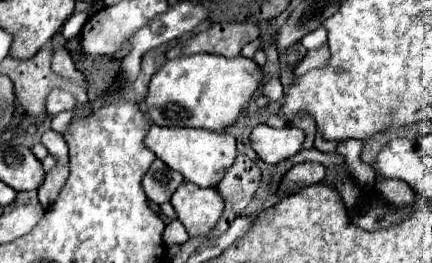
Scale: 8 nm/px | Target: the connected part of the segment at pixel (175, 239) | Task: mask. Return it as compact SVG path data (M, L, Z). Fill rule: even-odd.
M176 219L176 221L170 221L168 227L164 229L164 243L170 247L174 243L184 243L188 239L188 233L184 229L184 225Z

